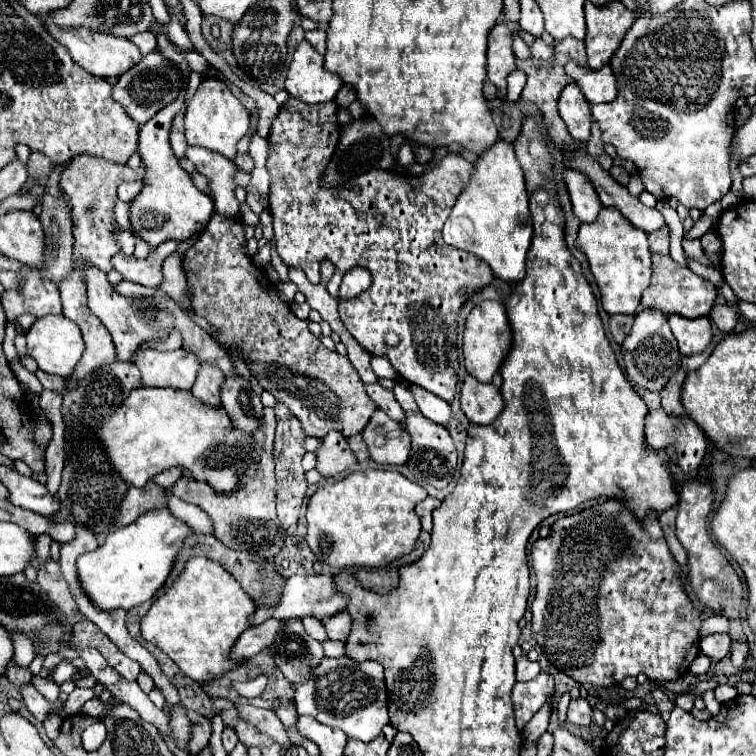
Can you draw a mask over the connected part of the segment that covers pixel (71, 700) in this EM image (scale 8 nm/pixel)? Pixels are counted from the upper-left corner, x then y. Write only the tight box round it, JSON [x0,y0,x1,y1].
[65,690,93,716]

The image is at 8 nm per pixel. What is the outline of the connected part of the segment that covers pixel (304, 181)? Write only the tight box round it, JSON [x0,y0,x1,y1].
[267,98,493,402]

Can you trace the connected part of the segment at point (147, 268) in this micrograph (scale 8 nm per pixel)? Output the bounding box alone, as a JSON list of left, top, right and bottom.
[111,240,179,288]

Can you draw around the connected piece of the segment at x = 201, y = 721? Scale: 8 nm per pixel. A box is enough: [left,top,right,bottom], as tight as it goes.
[187,710,213,754]

